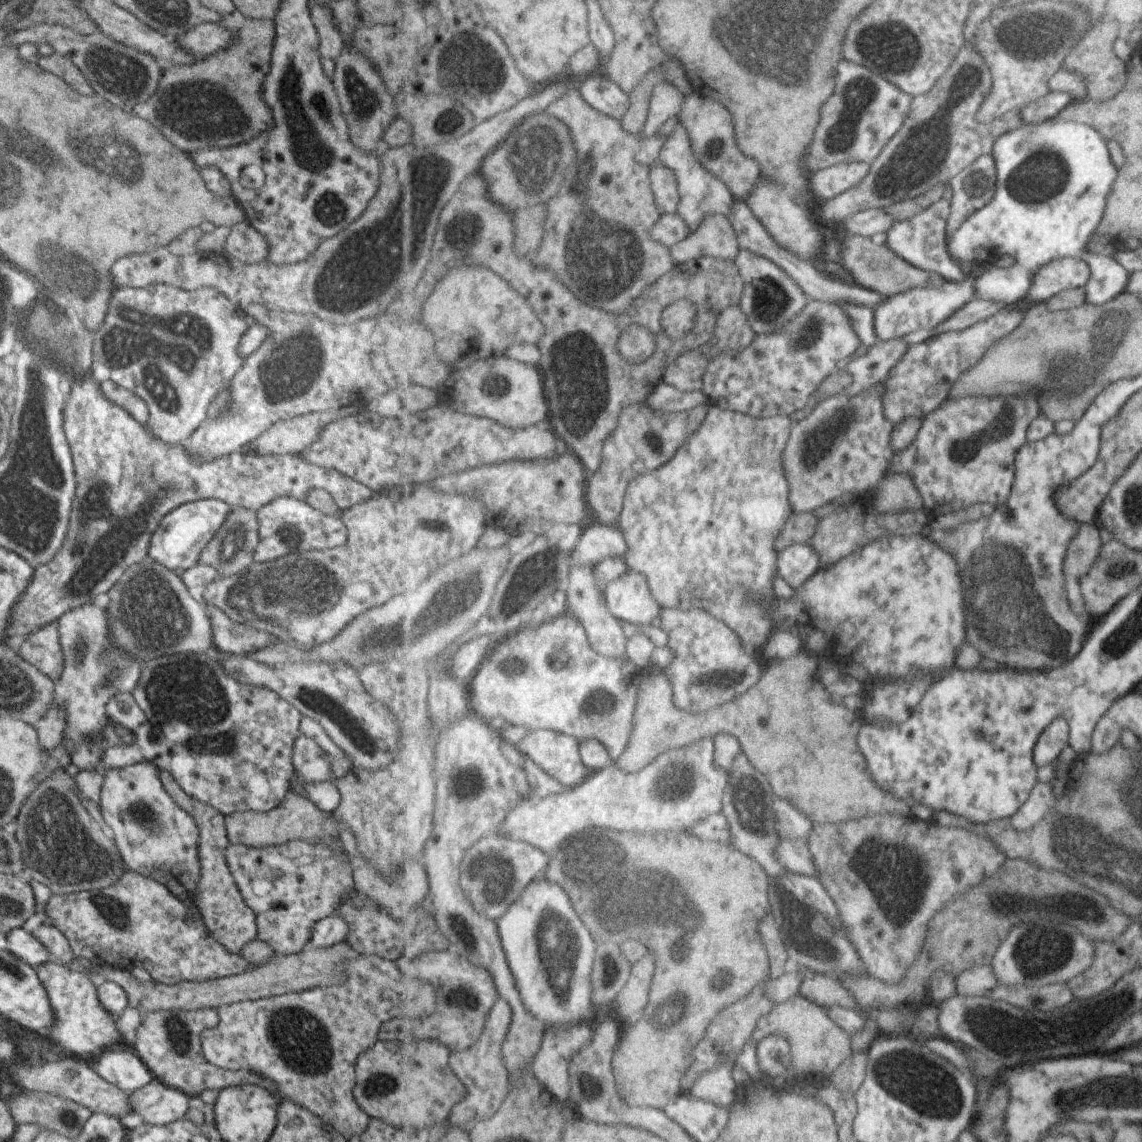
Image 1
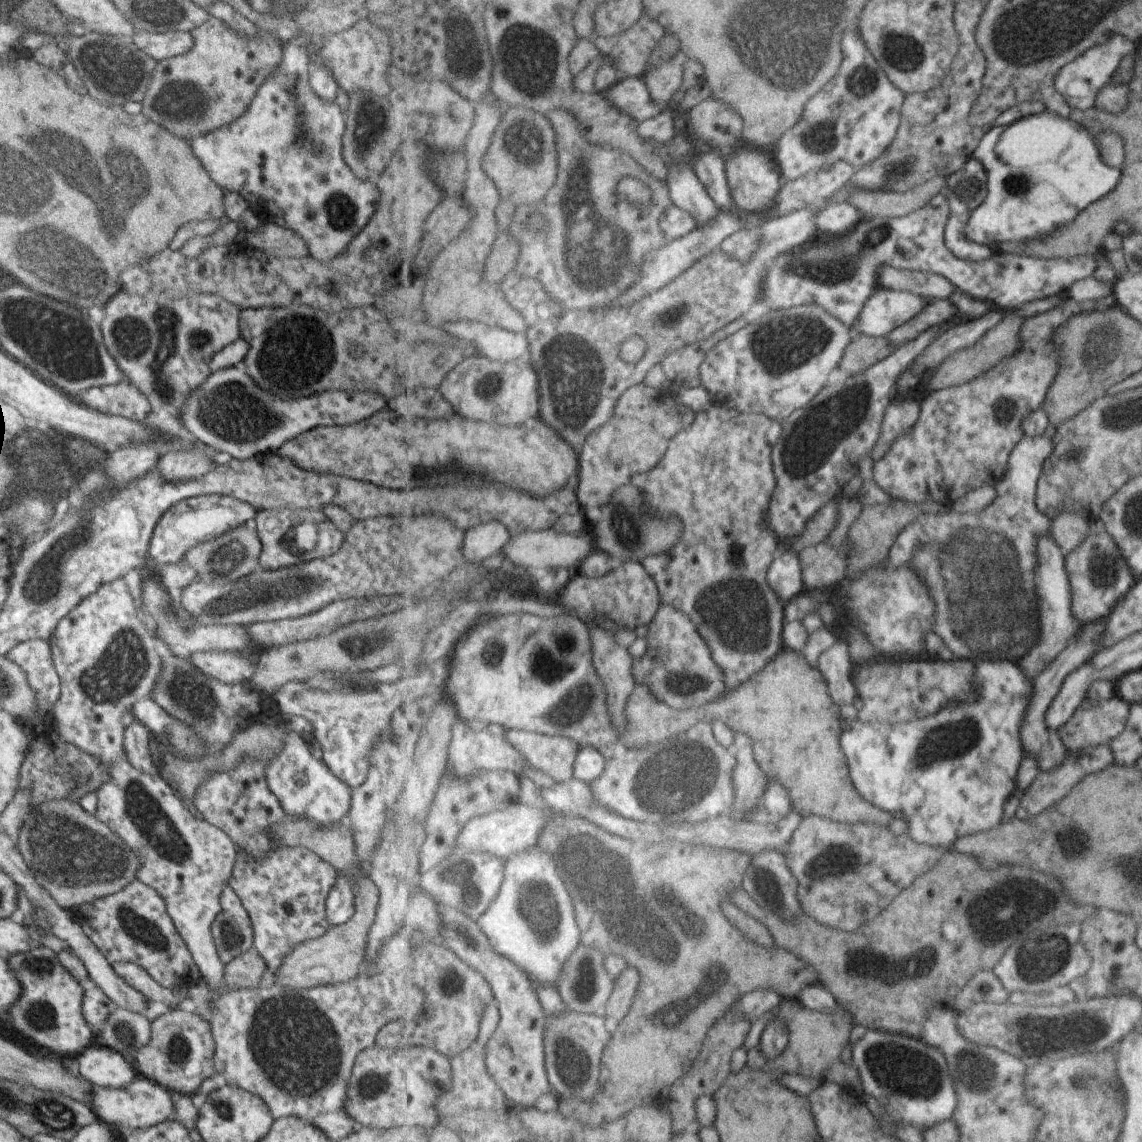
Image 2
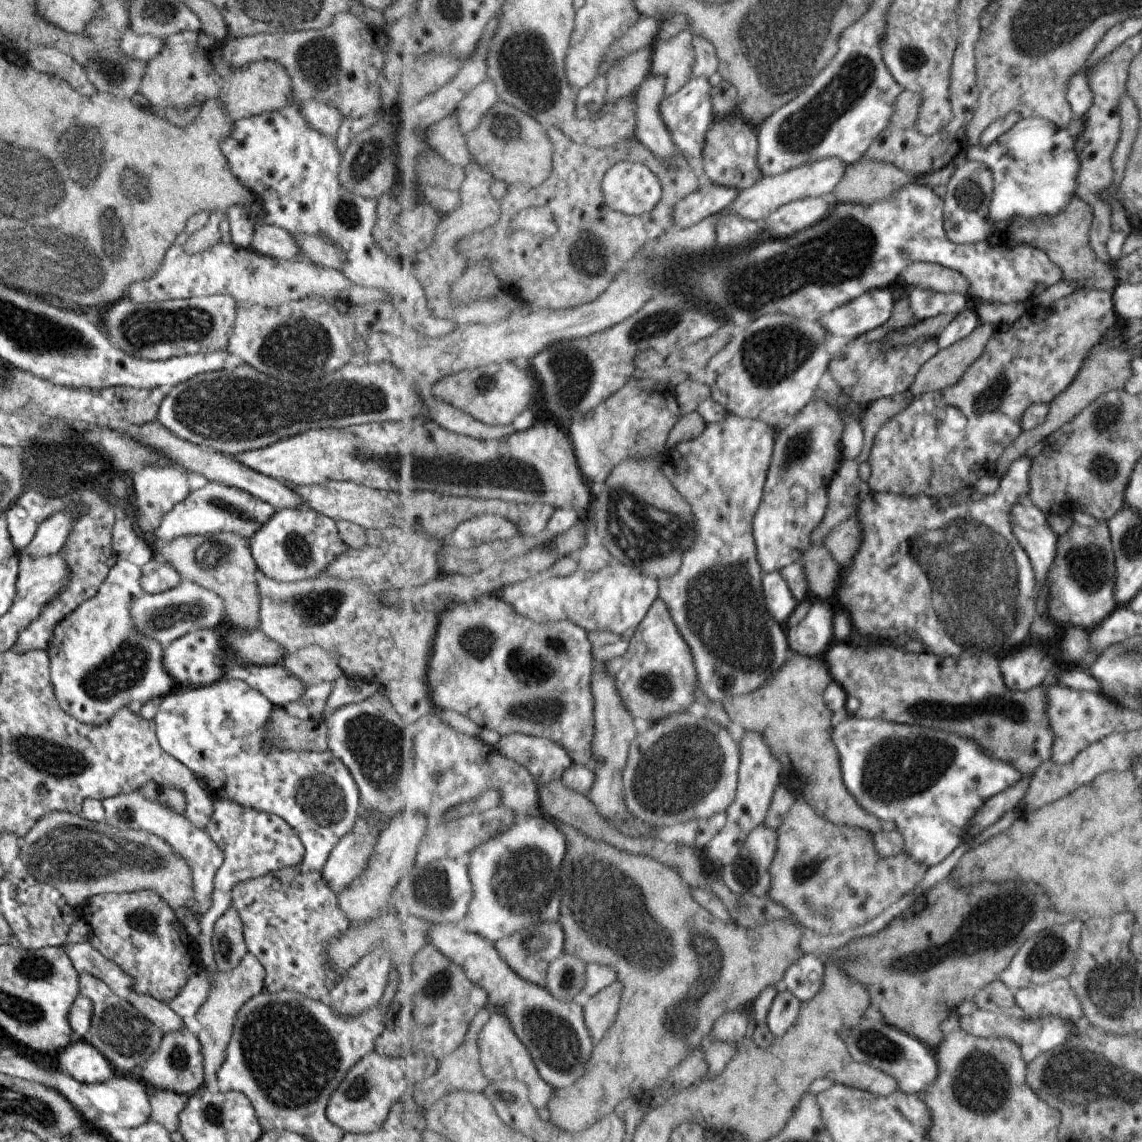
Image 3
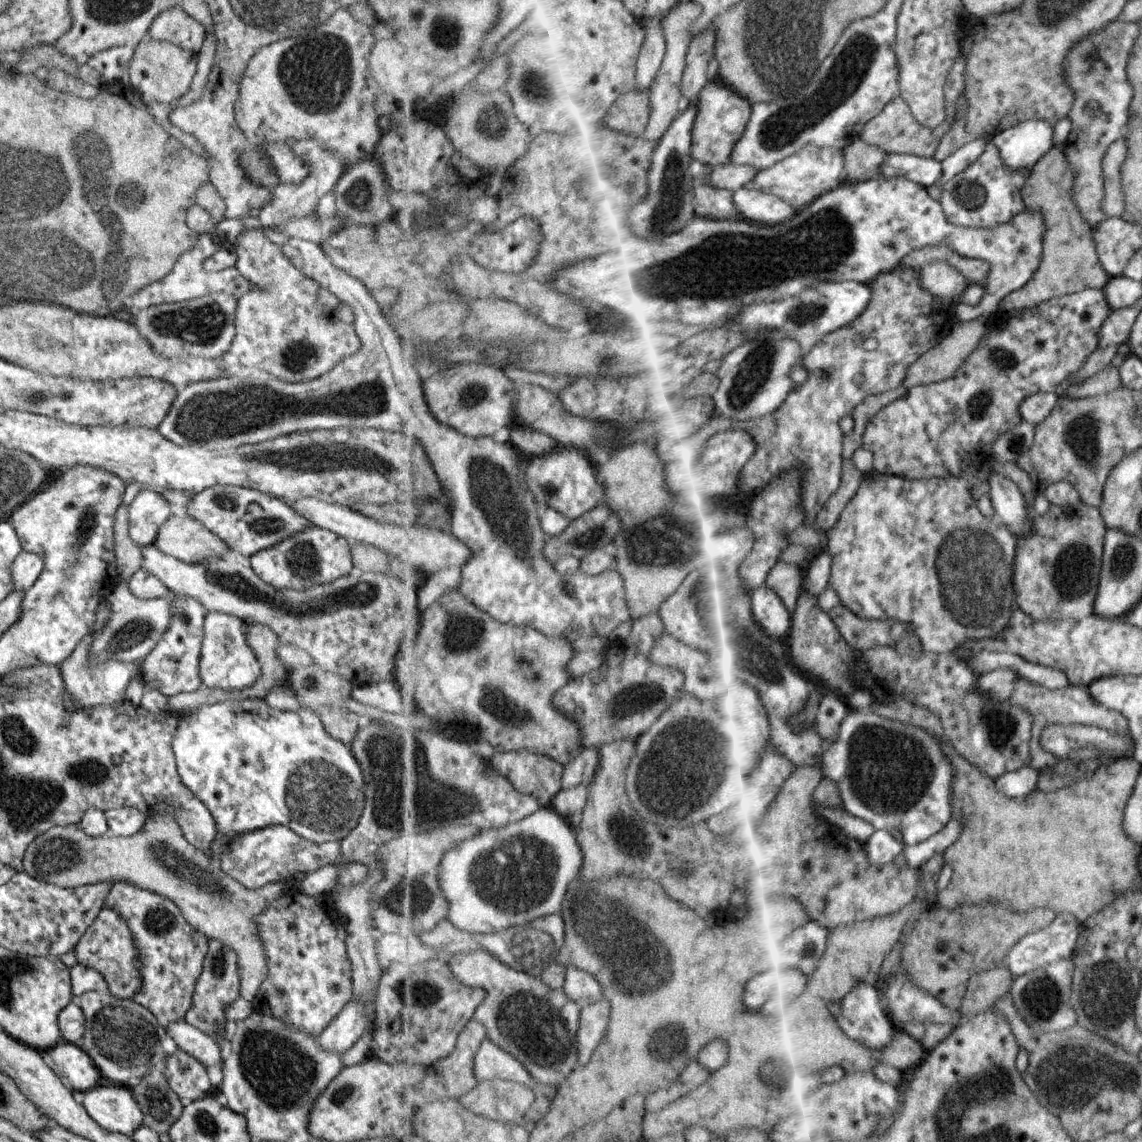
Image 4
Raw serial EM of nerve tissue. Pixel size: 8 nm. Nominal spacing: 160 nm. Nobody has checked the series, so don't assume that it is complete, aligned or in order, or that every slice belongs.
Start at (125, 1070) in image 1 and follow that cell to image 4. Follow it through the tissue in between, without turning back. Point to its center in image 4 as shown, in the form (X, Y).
(79, 1071)

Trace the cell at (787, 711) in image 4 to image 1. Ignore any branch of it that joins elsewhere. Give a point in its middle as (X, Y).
(705, 529)

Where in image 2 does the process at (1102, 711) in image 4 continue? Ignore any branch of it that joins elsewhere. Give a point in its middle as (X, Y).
(1090, 725)

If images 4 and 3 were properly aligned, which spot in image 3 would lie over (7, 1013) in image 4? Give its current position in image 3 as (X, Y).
(6, 1008)

